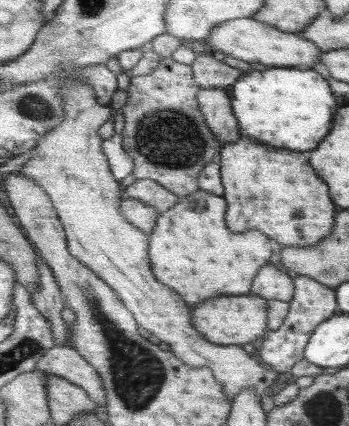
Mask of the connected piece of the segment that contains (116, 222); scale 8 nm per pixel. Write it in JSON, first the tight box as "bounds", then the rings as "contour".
{"bounds":[18,71,279,399],"contour":[[[56,71],[46,77],[47,81],[57,80],[62,83],[60,96],[66,117],[58,127],[38,139],[36,147],[29,150],[32,158],[18,172],[45,190],[64,226],[72,256],[116,290],[143,329],[167,343],[170,352],[185,365],[212,369],[229,398],[235,399],[247,388],[253,388],[255,394],[262,398],[263,393],[278,379],[279,373],[258,361],[256,356],[247,353],[241,346],[210,342],[194,328],[187,302],[182,300],[179,293],[156,280],[148,257],[151,238],[120,213],[123,200],[119,182],[112,176],[108,157],[104,154],[103,140],[97,133],[103,123],[116,115],[116,110],[96,100],[93,88],[76,79],[78,71]]]}

